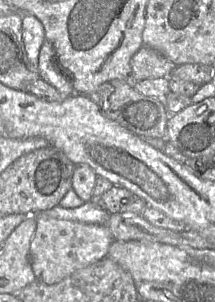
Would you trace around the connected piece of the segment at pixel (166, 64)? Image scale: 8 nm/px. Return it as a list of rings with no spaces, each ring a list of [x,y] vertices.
[[[143,45],[131,59],[130,81],[169,77],[177,65],[158,51]]]

